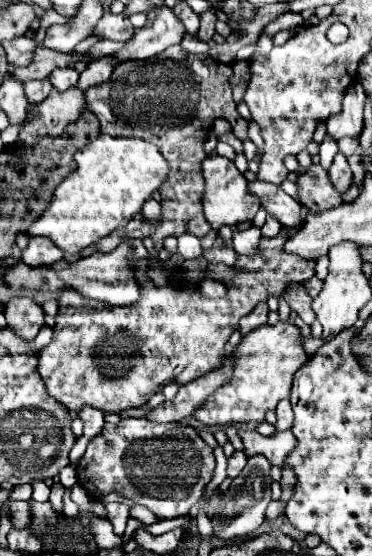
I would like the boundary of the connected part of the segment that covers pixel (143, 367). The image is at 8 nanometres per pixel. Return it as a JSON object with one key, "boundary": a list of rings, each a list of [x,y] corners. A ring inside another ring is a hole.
{"boundary":[[[285,231],[273,239],[263,237],[261,255],[237,255],[237,267],[249,273],[225,279],[229,295],[223,299],[203,299],[197,291],[187,293],[185,281],[169,281],[188,280],[182,268],[172,269],[166,275],[167,283],[157,287],[148,275],[147,259],[133,265],[133,277],[141,285],[141,299],[133,305],[114,307],[81,297],[77,291],[63,291],[59,313],[79,313],[79,325],[55,325],[51,343],[37,355],[37,373],[45,381],[47,393],[71,413],[79,413],[85,405],[105,413],[119,413],[147,403],[167,383],[177,381],[183,385],[213,371],[223,363],[223,347],[239,327],[241,317],[259,301],[265,301],[269,291],[279,295],[287,285],[315,275],[315,263],[283,251],[285,237]],[[63,303],[69,303],[69,307],[65,309]]]}

